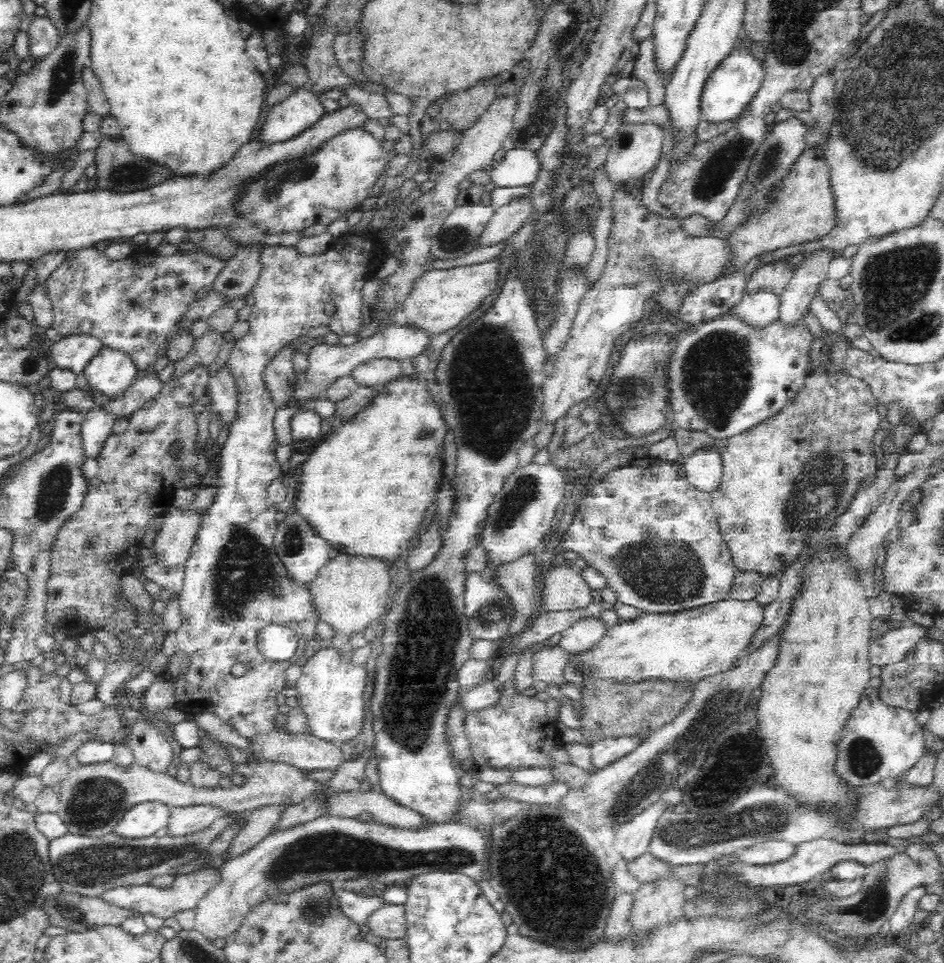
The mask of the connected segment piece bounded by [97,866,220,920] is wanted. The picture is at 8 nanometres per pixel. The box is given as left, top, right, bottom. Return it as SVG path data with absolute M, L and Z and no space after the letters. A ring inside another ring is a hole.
M208 866L205 870L194 872L190 875L178 876L169 890L158 889L151 884L138 886L124 886L113 890L106 890L97 898L102 902L122 909L136 910L141 914L148 913L156 918L175 917L180 911L196 910L198 900L219 880L220 870Z

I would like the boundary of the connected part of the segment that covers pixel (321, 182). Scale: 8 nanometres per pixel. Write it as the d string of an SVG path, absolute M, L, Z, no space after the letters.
M364 128L346 130L342 134L330 138L314 154L298 160L280 162L262 179L246 186L245 194L238 200L238 209L244 218L254 220L254 224L264 232L282 234L285 232L302 231L314 224L329 225L346 209L359 209L358 204L370 196L374 184L384 174L384 167L390 158L382 148L381 141L375 139Z

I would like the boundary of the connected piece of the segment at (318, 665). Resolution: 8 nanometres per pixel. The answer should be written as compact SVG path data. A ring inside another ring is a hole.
M331 646L312 656L301 670L301 677L292 692L297 696L297 706L306 716L305 732L338 745L354 740L360 734L364 722L363 692L367 677L365 667L342 660L341 652Z

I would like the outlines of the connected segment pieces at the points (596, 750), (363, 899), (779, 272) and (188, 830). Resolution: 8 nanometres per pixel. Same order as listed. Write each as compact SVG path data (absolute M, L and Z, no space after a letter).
M608 738L595 742L590 749L590 766L583 769L589 775L592 770L604 768L608 763L616 762L640 745L637 738Z
M344 888L332 889L332 893L334 893L332 897L338 903L338 909L340 909L342 915L358 926L364 924L366 918L374 910L384 906L383 899L377 896L362 896L361 894L344 890Z
M789 258L784 262L762 264L751 274L745 292L752 294L758 290L768 290L781 295L785 286L790 282L793 272L794 266L792 266Z
M208 804L202 806L169 807L167 835L171 838L186 836L205 829L218 815L225 812Z

